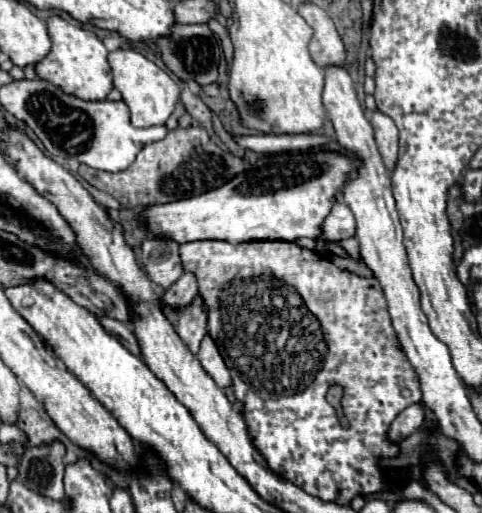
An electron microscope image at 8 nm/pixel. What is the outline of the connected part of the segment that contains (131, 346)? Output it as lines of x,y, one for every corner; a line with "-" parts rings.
101,317
99,321
101,321
101,325
105,327
105,331
107,331
109,335
113,335
115,339
119,339
119,343
121,343
127,351
131,351
131,353
135,353
137,357
141,357
139,343
137,343
137,339
135,339
135,333
129,329
129,325
125,325
125,323
121,323
121,321
115,321
115,319
109,319
109,317

